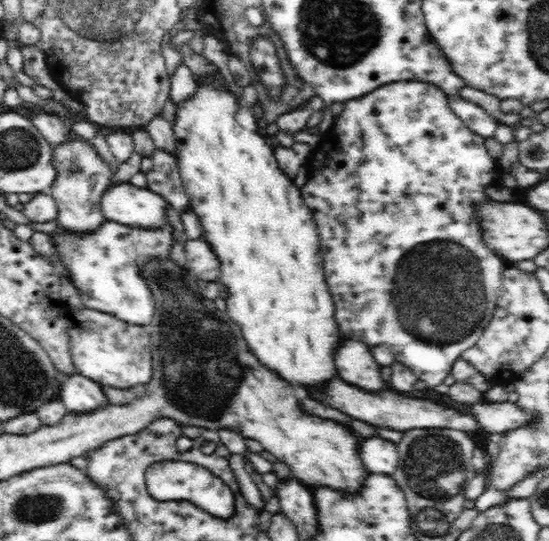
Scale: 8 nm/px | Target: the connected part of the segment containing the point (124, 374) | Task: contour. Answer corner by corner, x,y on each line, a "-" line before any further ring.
88,308
77,315
81,315
81,323
75,323
77,327
70,330
73,338
71,353
77,373
102,387
107,385
118,389
128,389
151,381
152,343
147,327
127,324
107,313

